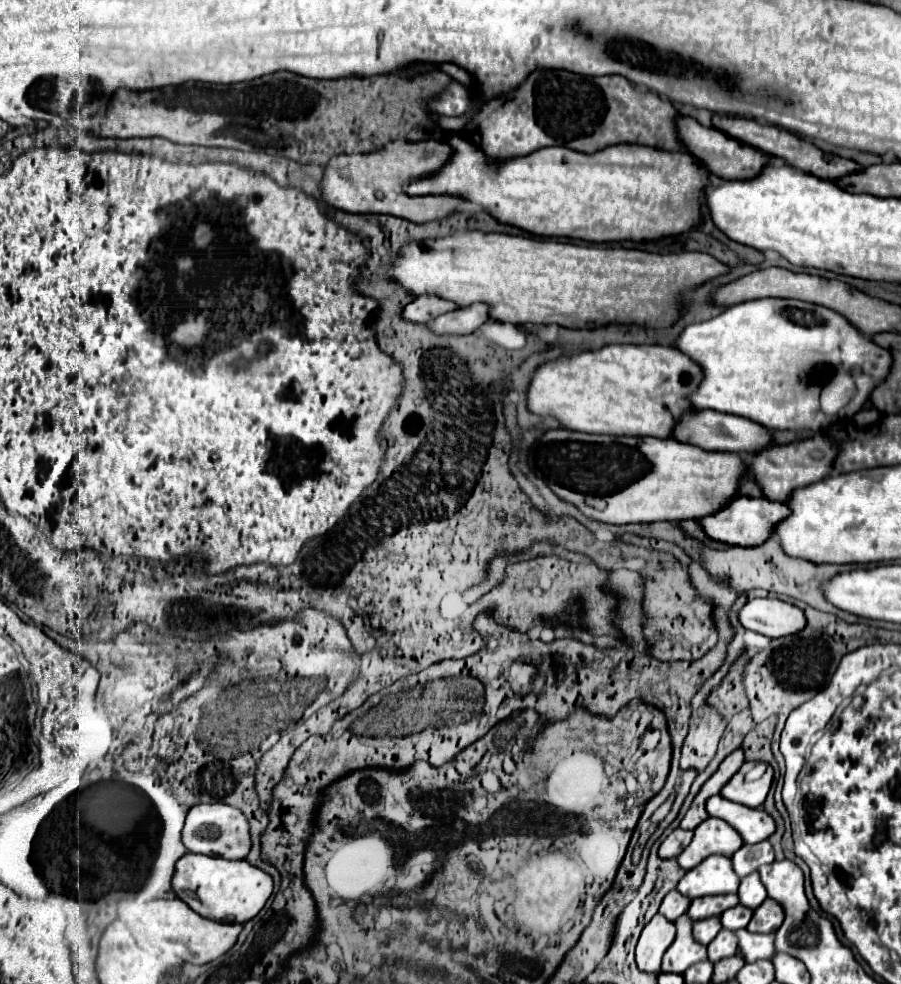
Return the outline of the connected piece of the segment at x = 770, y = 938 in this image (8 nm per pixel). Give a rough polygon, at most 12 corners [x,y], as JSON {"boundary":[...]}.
{"boundary":[[738,929],[738,953],[746,963],[774,957],[774,935]]}

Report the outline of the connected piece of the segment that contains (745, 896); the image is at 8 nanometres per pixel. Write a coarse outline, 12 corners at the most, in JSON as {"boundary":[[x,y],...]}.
{"boundary":[[758,873],[740,881],[740,905],[756,909],[768,895]]}

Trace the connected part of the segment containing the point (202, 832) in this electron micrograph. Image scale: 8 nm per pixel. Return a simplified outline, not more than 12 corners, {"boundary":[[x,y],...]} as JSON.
{"boundary":[[226,803],[192,807],[190,853],[246,859],[248,817]]}

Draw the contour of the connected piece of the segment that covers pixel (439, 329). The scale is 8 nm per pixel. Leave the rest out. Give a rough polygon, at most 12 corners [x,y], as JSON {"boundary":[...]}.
{"boundary":[[474,303],[440,315],[428,329],[442,335],[474,333],[488,305]]}

